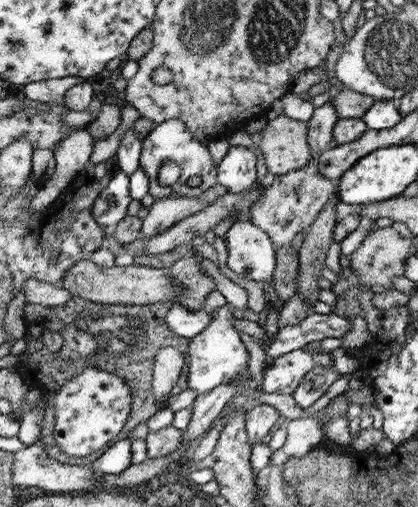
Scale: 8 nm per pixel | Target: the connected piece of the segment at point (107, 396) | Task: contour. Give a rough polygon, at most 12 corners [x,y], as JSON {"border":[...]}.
{"border":[[88,366],[52,392],[26,399],[17,436],[53,439],[76,457],[120,435],[134,407],[126,379]]}

